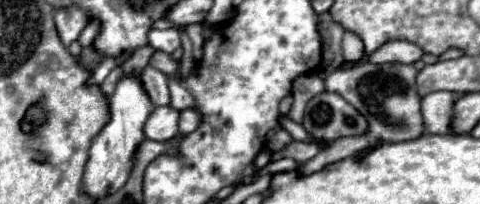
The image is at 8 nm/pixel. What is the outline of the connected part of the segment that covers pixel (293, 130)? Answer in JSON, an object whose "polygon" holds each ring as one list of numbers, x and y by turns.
{"polygon":[[280,117,280,125,292,135,292,139,294,141,302,141,302,143,318,143,320,139,316,139,316,137,312,137,302,125,298,125,298,123,294,123,290,117]]}

